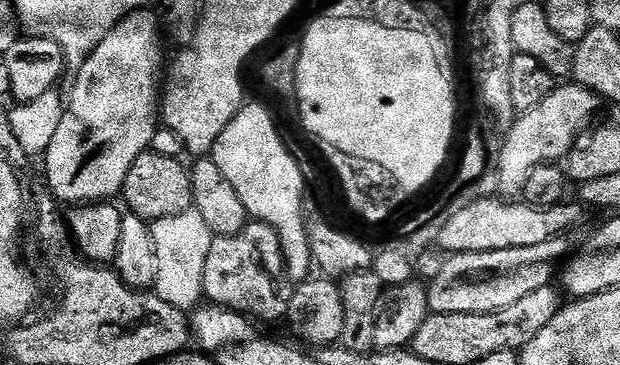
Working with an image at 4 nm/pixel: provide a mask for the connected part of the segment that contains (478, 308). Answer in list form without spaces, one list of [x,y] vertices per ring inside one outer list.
[[[558,237],[530,248],[451,255],[442,272],[427,283],[429,311],[434,314],[489,314],[522,300],[522,296],[549,285],[550,278],[536,266],[544,266],[555,258],[563,259],[564,241],[563,237]]]

